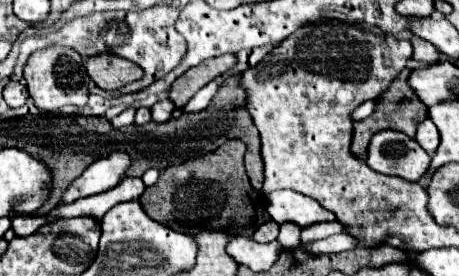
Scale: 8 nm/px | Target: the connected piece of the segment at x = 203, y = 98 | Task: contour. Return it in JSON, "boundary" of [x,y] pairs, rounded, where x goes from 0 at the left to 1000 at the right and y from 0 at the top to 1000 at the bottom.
{"boundary":[[[462,290],[462,297],[449,304],[444,319],[436,319],[436,326],[414,355],[414,370],[401,384],[401,406],[405,406],[405,413],[440,406],[440,399],[458,377],[458,362],[466,355],[466,341],[471,341],[475,319],[479,319],[479,304],[475,304],[471,290]]]}

